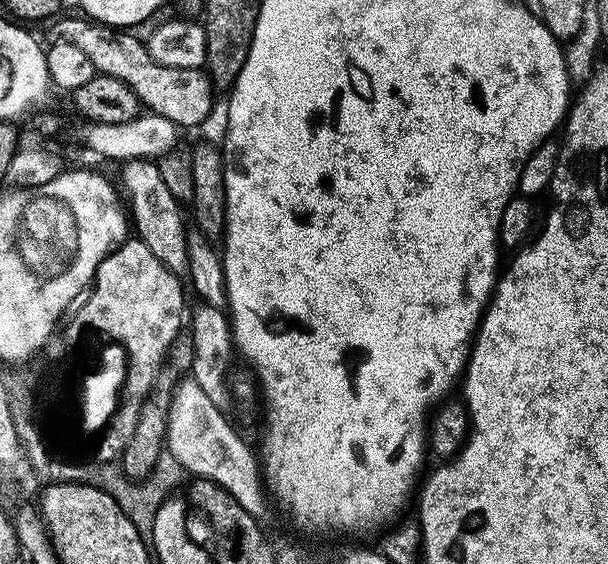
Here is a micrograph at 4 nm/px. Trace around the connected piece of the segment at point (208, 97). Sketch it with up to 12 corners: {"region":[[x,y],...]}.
{"region":[[88,18],[56,39],[83,50],[150,113],[179,129],[208,122],[208,71],[151,58],[132,31]]}

